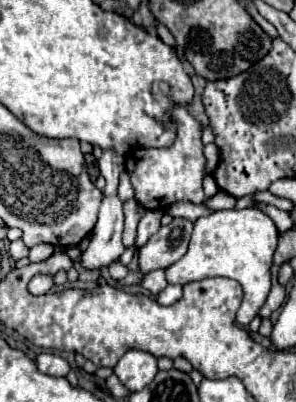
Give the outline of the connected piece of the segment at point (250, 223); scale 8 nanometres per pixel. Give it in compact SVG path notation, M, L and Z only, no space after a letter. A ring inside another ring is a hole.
M256 208L242 210L218 210L210 216L202 216L194 222L192 240L188 252L166 268L168 284L188 284L192 280L202 280L208 276L226 276L240 282L244 290L242 304L236 314L240 326L248 326L250 320L258 314L260 306L266 302L266 296L272 286L272 256L278 246L278 230L274 222Z

